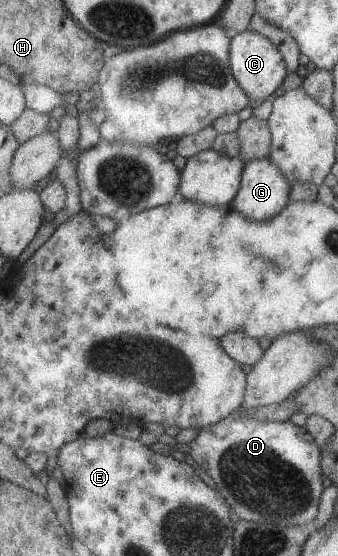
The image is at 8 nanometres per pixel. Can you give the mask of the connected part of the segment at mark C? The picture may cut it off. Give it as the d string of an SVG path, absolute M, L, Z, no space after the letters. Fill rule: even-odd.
M246 30L232 37L229 41L228 61L231 75L239 89L255 104L267 100L281 86L287 73L277 47L269 39L253 31Z

